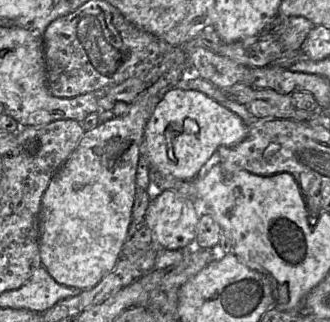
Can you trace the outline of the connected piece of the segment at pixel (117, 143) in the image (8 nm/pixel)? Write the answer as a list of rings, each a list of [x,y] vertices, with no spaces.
[[[186,65],[173,67],[131,103],[126,116],[114,117],[86,131],[75,150],[52,177],[42,196],[39,251],[41,265],[57,283],[87,290],[96,286],[116,267],[132,223],[132,208],[137,190],[136,171],[146,124],[164,95],[177,87],[188,73]]]

